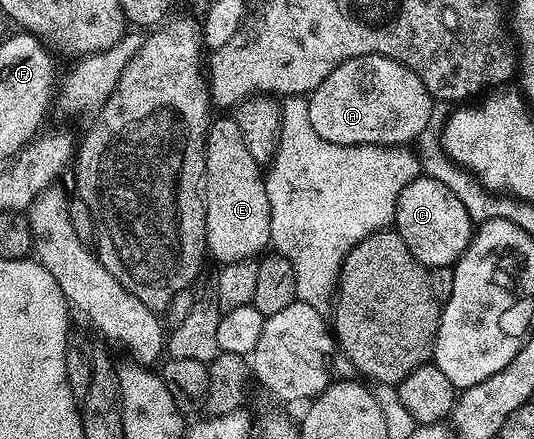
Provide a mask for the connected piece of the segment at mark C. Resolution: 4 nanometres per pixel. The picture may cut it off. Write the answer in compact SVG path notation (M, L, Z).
M420 174L419 178L409 181L401 189L401 197L395 206L393 230L399 234L401 241L409 245L409 253L417 257L424 267L450 267L462 257L473 234L473 224L465 205L457 201L457 193L441 181L430 179Z

